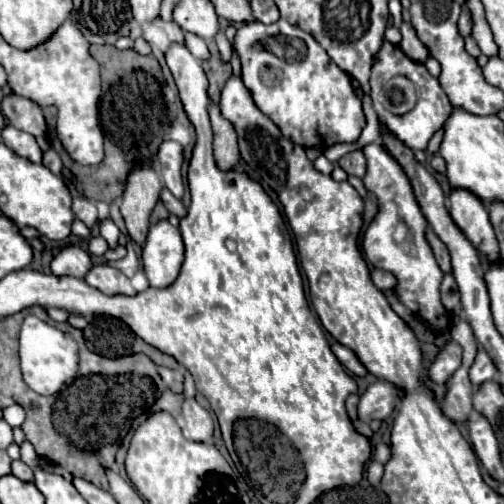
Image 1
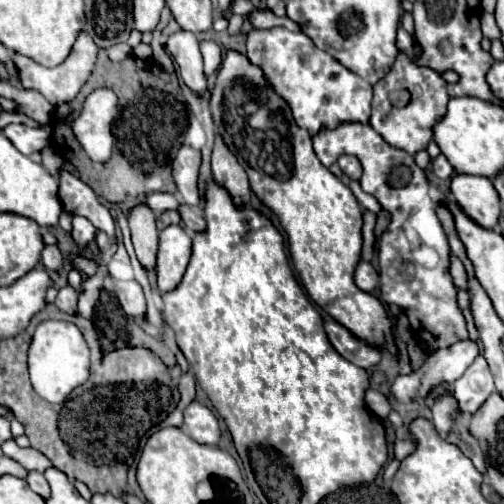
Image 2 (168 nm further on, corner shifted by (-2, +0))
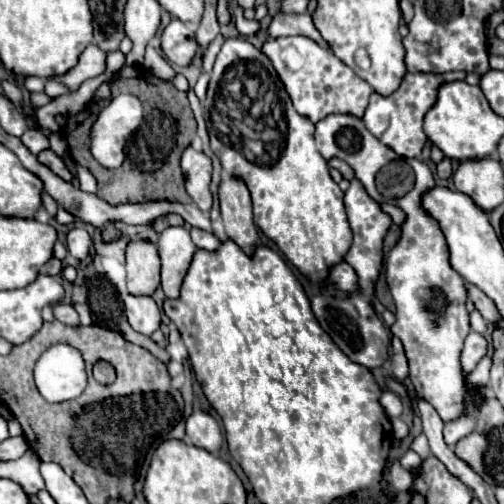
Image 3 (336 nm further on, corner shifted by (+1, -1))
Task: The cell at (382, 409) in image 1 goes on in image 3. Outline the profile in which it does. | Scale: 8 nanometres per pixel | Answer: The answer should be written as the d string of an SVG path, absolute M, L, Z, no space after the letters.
M470 331L462 351L462 369L470 373L486 353L488 353L488 341L480 333Z

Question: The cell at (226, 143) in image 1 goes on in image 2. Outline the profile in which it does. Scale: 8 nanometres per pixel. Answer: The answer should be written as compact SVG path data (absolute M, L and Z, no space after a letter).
M221 134L215 136L213 146L213 158L211 158L211 170L217 184L229 190L229 194L235 198L239 206L249 202L249 182L247 174L237 162L237 158L231 154L231 150L225 146Z

